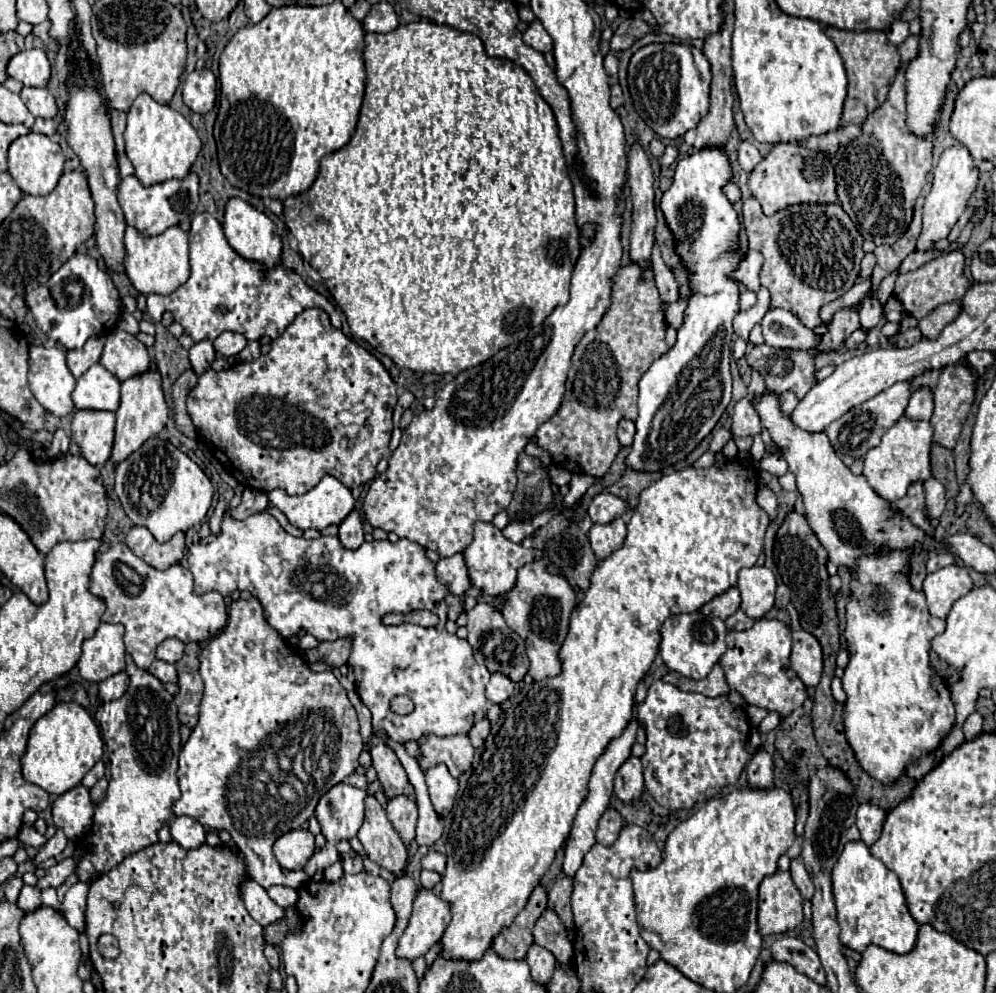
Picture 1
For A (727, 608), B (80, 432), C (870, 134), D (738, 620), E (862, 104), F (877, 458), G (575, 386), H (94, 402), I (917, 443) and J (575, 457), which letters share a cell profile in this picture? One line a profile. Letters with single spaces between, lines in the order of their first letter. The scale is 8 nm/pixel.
A
B
C
D
E
F I
G J
H

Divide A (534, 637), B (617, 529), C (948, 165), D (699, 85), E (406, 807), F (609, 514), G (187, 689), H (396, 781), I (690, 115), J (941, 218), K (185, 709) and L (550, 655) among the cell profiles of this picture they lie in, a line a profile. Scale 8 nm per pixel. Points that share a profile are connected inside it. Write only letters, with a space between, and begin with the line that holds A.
A L
B
C J
D I
E
F
G K
H

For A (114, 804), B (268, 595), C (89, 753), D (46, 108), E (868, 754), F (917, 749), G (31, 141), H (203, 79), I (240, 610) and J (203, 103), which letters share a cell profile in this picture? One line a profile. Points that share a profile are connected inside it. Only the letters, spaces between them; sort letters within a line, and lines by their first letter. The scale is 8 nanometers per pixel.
A
B
C
D
E F
G
H J
I

